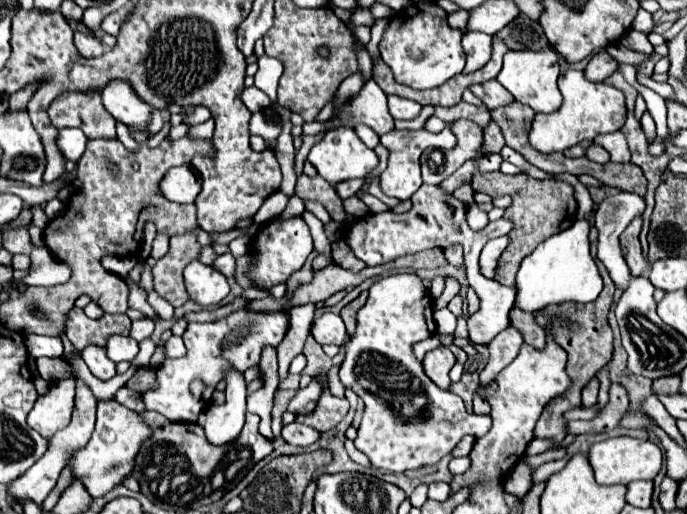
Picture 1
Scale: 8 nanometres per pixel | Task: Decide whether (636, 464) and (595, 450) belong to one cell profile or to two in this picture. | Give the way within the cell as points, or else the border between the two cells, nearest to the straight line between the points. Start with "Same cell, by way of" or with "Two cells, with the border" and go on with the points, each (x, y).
Same cell, by way of (617, 456)

